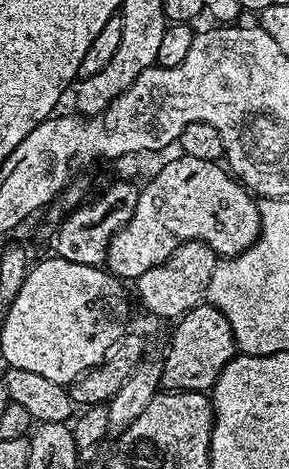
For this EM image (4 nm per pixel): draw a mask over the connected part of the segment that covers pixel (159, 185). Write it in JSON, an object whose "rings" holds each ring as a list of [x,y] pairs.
{"rings":[[[181,155],[175,157],[175,161],[168,162],[167,165],[164,166],[163,169],[160,170],[159,173],[156,174],[146,186],[144,184],[141,186],[138,195],[138,202],[136,203],[136,211],[132,215],[132,219],[128,219],[126,226],[124,226],[123,229],[121,229],[115,235],[115,237],[112,239],[112,243],[108,247],[104,262],[105,268],[119,279],[127,279],[126,277],[136,279],[140,275],[144,275],[144,271],[148,271],[152,267],[156,267],[160,263],[167,261],[172,255],[172,251],[176,251],[176,247],[180,247],[183,243],[185,243],[185,241],[200,240],[208,247],[212,247],[215,253],[218,254],[219,258],[226,259],[226,257],[230,257],[229,259],[234,259],[254,246],[255,241],[258,240],[262,232],[263,223],[260,219],[260,211],[258,210],[259,202],[255,200],[250,190],[242,184],[241,180],[235,179],[233,176],[231,176],[231,174],[227,172],[227,170],[223,168],[219,162],[205,161],[204,159],[192,159],[191,157],[184,157]]]}

